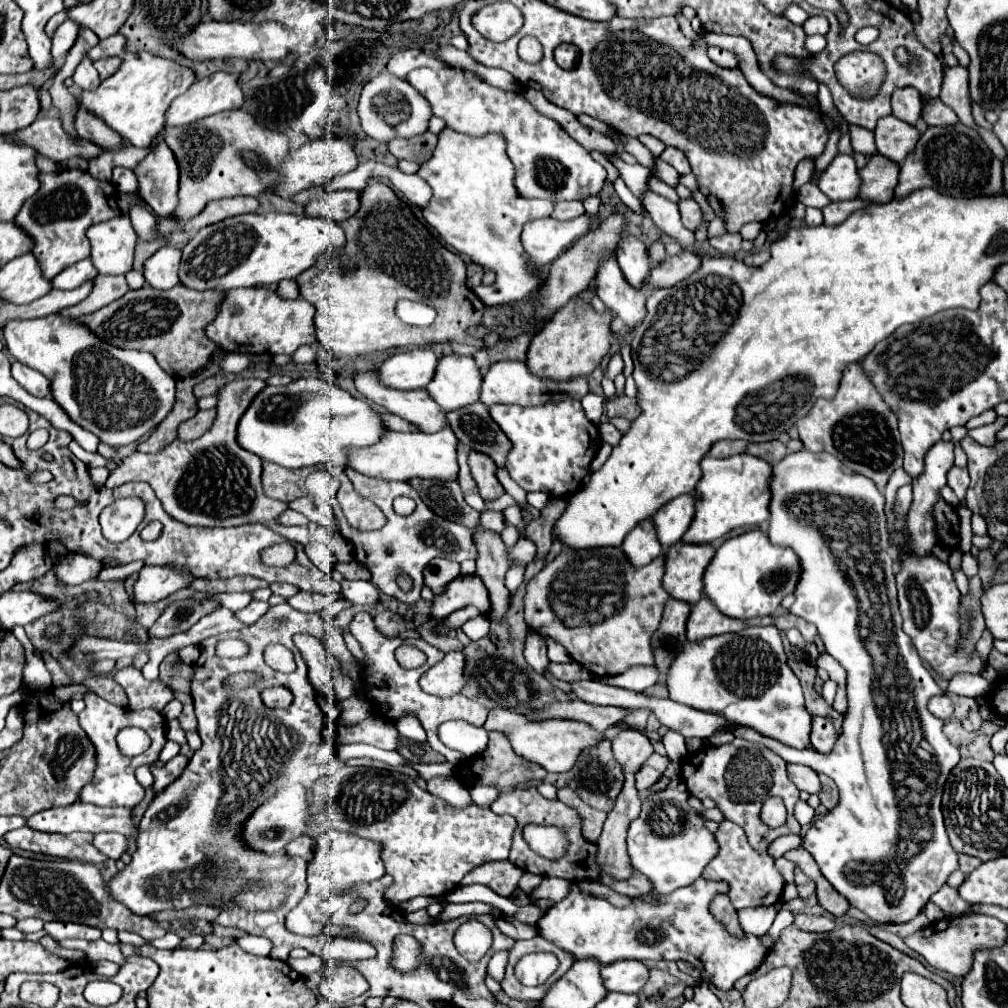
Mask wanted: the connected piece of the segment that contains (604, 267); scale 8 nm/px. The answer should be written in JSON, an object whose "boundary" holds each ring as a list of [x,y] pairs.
{"boundary":[[[612,254],[608,260],[602,260],[600,266],[598,266],[598,272],[596,272],[596,278],[594,278],[594,284],[596,284],[596,294],[600,296],[600,300],[620,318],[624,320],[624,324],[628,326],[638,326],[644,316],[646,316],[646,296],[642,290],[638,288],[632,288],[626,280],[624,280],[624,274],[620,272],[620,266],[616,264],[616,256]]]}

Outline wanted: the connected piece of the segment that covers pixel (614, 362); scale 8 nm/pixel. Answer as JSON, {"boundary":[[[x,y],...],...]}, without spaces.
{"boundary":[[[616,354],[616,356],[612,356],[612,360],[610,360],[604,376],[608,376],[610,380],[616,380],[616,376],[622,372],[622,368],[624,368],[624,362],[622,362],[622,358]]]}

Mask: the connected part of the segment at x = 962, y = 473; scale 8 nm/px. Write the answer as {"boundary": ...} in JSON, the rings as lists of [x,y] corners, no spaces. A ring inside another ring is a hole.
{"boundary":[[[952,466],[950,472],[948,472],[948,486],[956,492],[956,496],[958,496],[960,500],[964,500],[968,484],[970,484],[968,470],[966,470],[966,468],[958,468],[958,466]]]}

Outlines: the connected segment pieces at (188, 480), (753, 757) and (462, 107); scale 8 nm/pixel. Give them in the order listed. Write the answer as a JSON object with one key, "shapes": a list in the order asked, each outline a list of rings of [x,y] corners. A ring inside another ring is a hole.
{"shapes":[[[[244,378],[226,384],[218,396],[218,416],[214,426],[192,442],[174,440],[166,448],[156,454],[134,452],[124,458],[124,464],[118,466],[106,480],[108,486],[122,486],[126,482],[148,482],[156,492],[162,508],[174,520],[180,520],[188,526],[240,526],[260,522],[282,534],[284,538],[308,544],[310,532],[308,526],[280,526],[276,518],[288,508],[286,502],[264,496],[260,484],[262,462],[258,456],[244,452],[240,444],[236,444],[236,424],[240,416],[248,410],[248,404],[264,390],[264,380],[260,378]]],[[[734,738],[730,744],[702,748],[698,752],[688,754],[682,760],[680,776],[694,798],[698,800],[706,796],[714,798],[718,808],[724,812],[726,820],[732,820],[738,826],[742,826],[746,830],[750,846],[758,852],[766,852],[770,842],[776,840],[778,836],[800,834],[800,824],[794,818],[794,804],[800,798],[800,790],[790,782],[788,772],[786,772],[786,762],[764,744],[756,744],[744,738]],[[772,796],[782,798],[788,810],[788,818],[782,828],[770,828],[760,818],[764,800]]],[[[444,66],[440,70],[416,68],[404,80],[408,80],[428,100],[432,114],[442,118],[446,126],[450,126],[452,130],[472,134],[472,136],[486,134],[486,132],[504,134],[504,138],[508,140],[508,156],[516,166],[516,188],[522,196],[562,202],[562,200],[584,200],[588,196],[596,196],[602,190],[606,180],[606,170],[598,162],[594,162],[592,156],[560,124],[540,114],[522,94],[494,88],[488,82],[484,82],[476,72],[456,68],[456,66]]]]}

